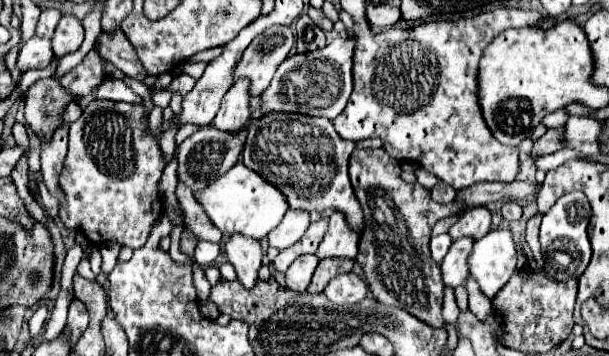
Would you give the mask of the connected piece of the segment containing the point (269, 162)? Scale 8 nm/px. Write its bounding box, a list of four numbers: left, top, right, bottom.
[241,112,363,230]

